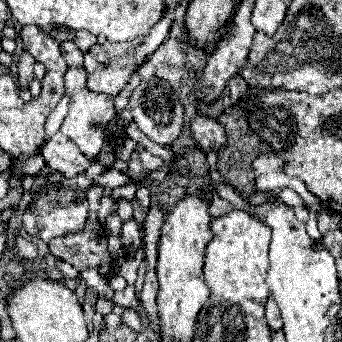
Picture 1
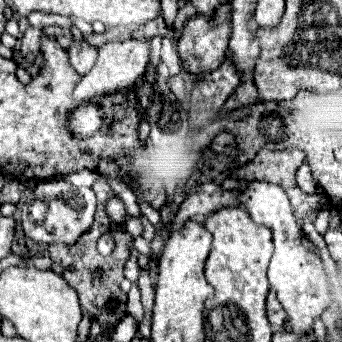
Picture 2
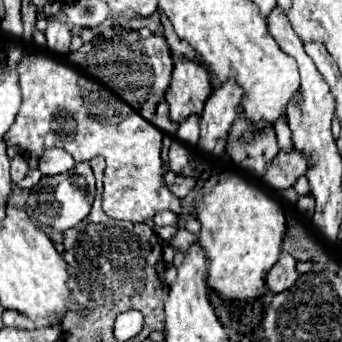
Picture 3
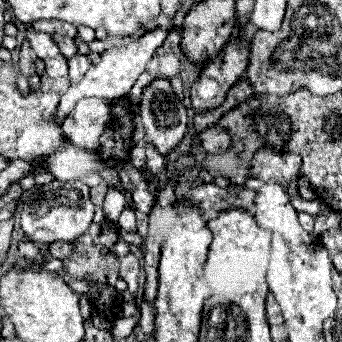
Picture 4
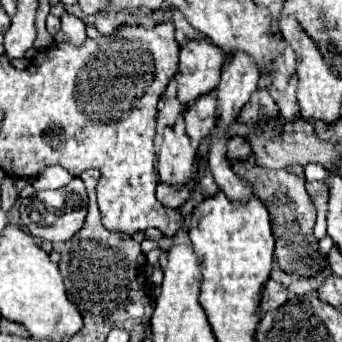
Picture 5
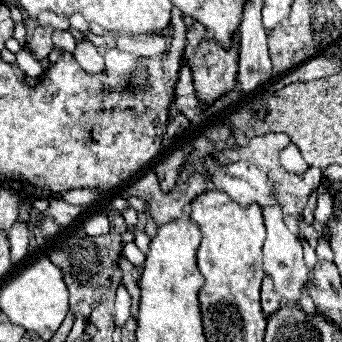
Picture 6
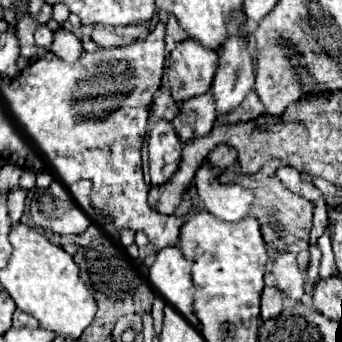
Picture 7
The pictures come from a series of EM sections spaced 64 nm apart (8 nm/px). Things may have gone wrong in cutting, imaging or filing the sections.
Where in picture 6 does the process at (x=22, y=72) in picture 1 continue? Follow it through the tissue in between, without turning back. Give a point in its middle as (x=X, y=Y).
(x=42, y=44)

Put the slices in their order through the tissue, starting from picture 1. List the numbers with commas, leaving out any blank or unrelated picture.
1, 4, 2, 6, 7, 5, 3

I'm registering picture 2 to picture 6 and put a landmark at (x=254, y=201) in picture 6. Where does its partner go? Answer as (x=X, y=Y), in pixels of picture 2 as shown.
(x=265, y=215)

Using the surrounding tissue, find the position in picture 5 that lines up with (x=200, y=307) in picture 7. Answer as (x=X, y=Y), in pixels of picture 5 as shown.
(x=208, y=301)

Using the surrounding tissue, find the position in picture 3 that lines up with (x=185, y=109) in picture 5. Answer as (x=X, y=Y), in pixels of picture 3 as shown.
(x=177, y=120)

